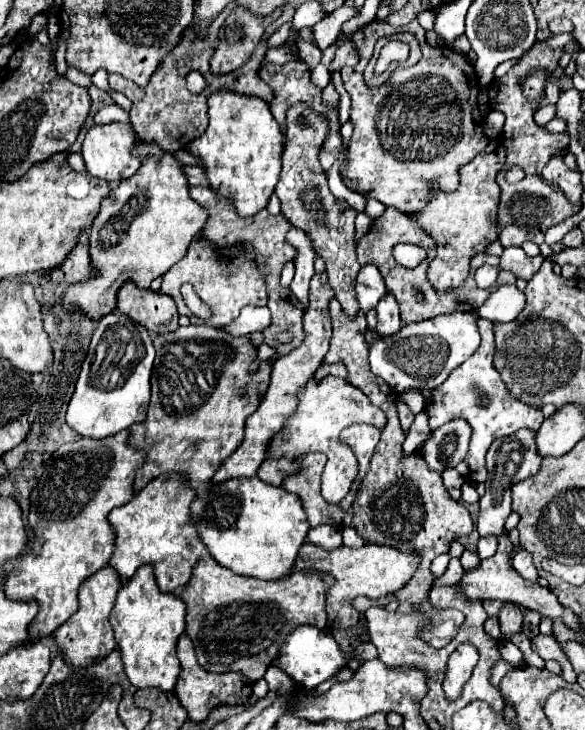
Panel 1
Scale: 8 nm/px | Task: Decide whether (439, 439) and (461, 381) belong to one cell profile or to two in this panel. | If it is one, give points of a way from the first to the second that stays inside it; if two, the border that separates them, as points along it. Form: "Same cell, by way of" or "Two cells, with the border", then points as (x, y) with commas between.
Two cells, with the border (431, 431), (437, 430), (439, 426), (443, 426), (456, 418), (466, 420), (472, 427), (472, 436), (468, 454), (464, 461)

